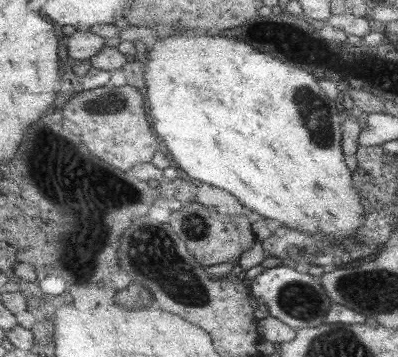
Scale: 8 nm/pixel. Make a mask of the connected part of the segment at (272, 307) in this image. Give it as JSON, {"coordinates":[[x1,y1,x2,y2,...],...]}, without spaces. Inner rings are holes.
{"coordinates":[[290,263,266,269,254,278,250,288,254,298,267,306,267,312,271,316,295,329,316,328,324,324,334,303,326,294,325,285,320,278,298,272]]}

